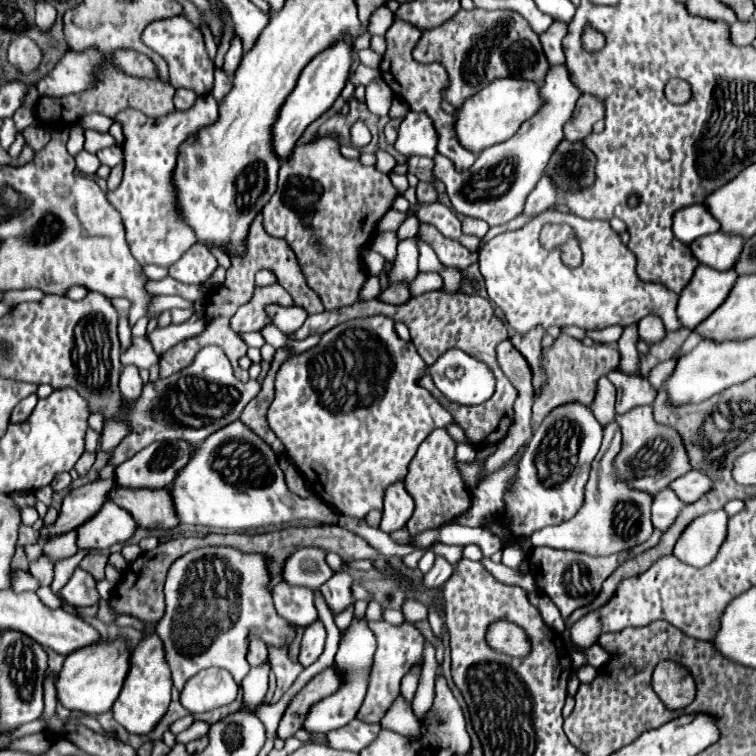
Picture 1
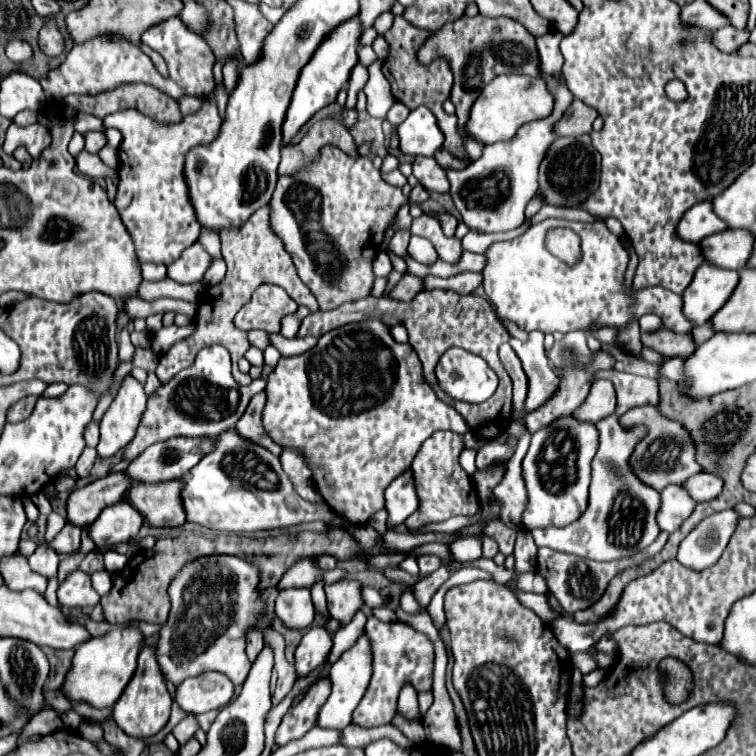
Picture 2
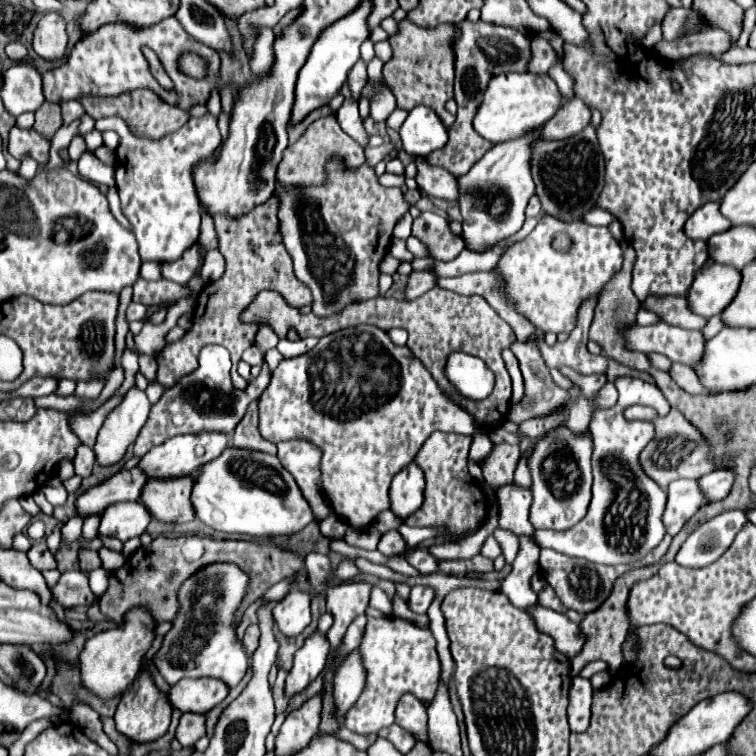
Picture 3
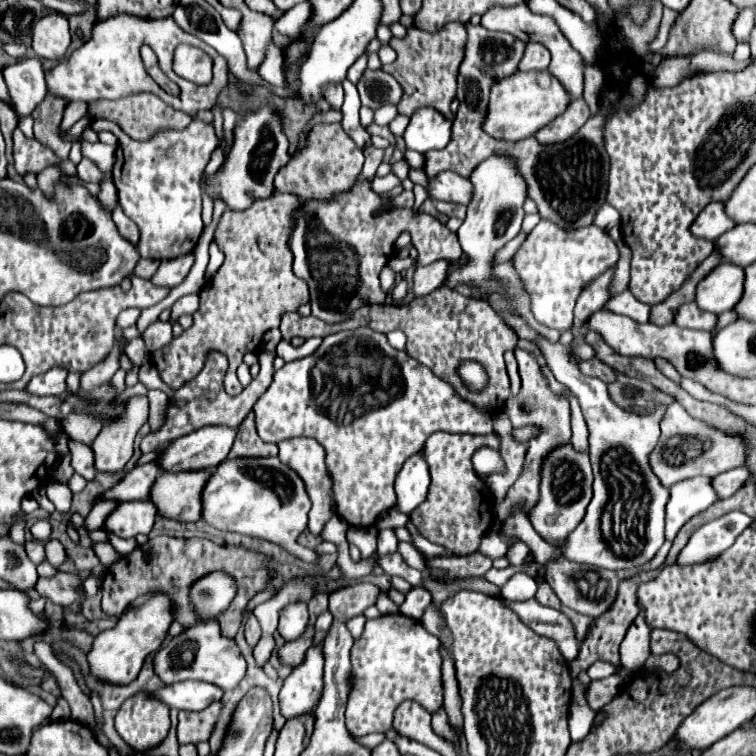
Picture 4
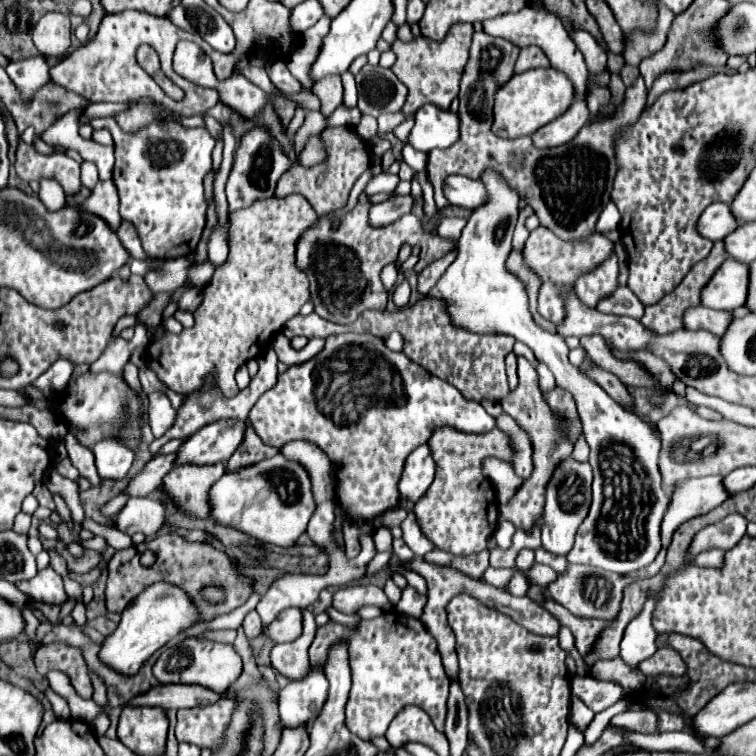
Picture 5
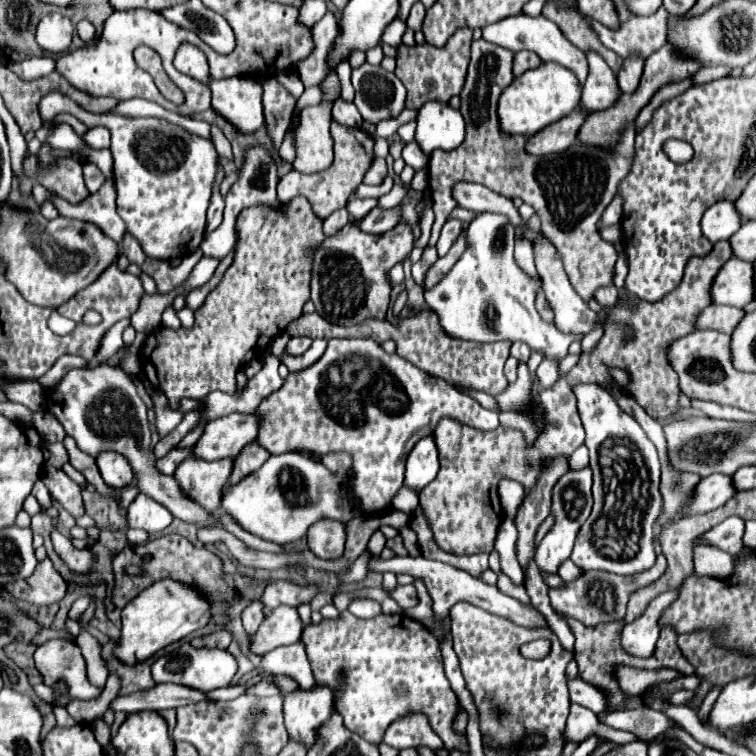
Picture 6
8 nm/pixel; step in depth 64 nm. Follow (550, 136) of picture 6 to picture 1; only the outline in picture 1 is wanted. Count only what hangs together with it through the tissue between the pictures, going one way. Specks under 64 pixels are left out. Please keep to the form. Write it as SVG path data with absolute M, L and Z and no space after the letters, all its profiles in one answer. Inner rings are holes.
M582 94L582 98L576 104L576 112L572 120L564 126L564 138L570 142L584 140L590 132L594 122L604 118L604 102L594 94Z

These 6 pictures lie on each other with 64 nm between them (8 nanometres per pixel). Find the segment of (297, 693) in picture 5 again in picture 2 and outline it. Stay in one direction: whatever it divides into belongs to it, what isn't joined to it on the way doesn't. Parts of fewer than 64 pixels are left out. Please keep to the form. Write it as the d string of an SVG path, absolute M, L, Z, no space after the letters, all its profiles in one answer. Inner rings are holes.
M312 626L304 634L300 646L296 648L296 672L298 672L298 676L306 676L318 664L322 664L330 652L330 648L332 648L332 636L326 632L326 628Z

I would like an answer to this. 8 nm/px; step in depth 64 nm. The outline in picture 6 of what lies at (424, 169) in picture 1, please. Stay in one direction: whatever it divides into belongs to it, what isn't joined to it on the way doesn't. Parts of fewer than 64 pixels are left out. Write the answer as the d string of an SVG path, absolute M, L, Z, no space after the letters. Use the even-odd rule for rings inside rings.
M456 182L452 186L452 196L458 202L460 208L472 210L476 214L480 212L504 212L508 216L508 220L514 226L524 226L524 222L518 216L518 210L514 208L512 200L506 196L500 196L496 192L492 192L490 188L482 186L482 184L474 184L474 182Z

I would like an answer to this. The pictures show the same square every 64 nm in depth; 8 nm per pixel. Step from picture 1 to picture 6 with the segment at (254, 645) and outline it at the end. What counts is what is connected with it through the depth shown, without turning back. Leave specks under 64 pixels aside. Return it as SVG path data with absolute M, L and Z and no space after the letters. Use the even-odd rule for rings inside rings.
M256 600L256 602L252 602L252 604L248 604L246 608L244 608L244 612L242 612L242 622L244 622L244 628L246 628L246 632L252 636L252 634L256 634L256 630L258 630L258 626L262 624L262 620L264 620L264 614L262 614L262 604Z

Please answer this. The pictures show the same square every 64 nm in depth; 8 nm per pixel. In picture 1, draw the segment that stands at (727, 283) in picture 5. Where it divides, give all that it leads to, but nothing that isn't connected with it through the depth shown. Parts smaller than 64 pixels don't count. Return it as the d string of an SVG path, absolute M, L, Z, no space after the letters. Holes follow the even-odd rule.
M698 266L692 280L680 292L678 298L678 318L680 322L694 330L702 320L706 320L728 296L736 282L736 272L718 272L708 266Z

